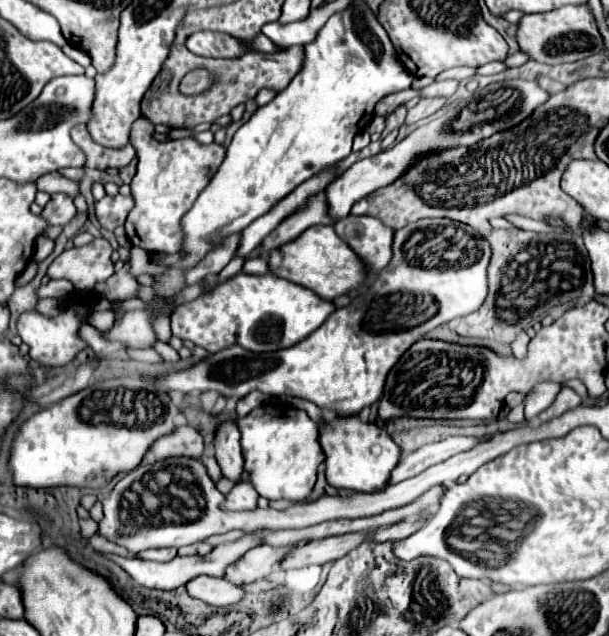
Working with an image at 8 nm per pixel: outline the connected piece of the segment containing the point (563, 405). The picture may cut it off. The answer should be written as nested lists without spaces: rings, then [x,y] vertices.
[[[562,387],[562,389],[560,389],[560,393],[556,395],[554,403],[538,415],[538,421],[542,421],[542,423],[544,423],[544,421],[550,421],[552,417],[560,417],[562,413],[566,413],[568,409],[578,407],[580,403],[582,403],[582,399],[580,399],[572,389]]]

